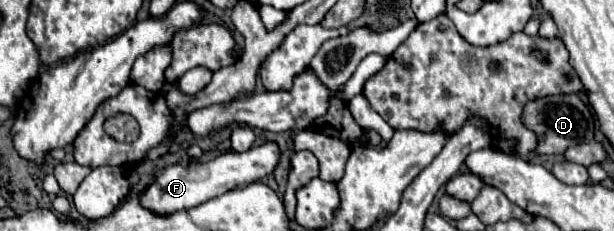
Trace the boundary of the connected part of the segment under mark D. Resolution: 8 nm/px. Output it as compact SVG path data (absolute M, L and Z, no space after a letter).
M554 95L528 103L522 113L522 123L536 131L538 135L538 153L564 153L568 147L582 145L594 139L594 119L588 105L578 95Z

